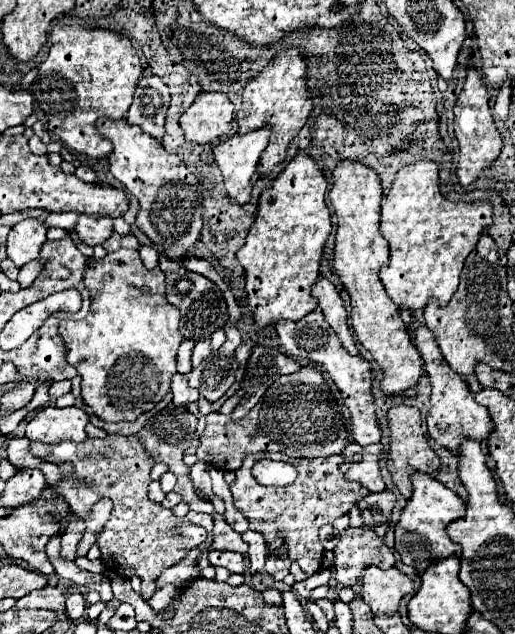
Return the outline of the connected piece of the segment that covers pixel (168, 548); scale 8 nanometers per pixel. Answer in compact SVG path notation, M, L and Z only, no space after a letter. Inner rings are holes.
M107 435L105 439L85 439L83 443L75 443L75 451L69 443L55 447L47 447L45 443L31 443L31 453L43 461L49 461L53 457L55 465L69 461L75 465L75 479L91 479L95 483L93 489L75 487L75 483L63 483L63 487L55 489L57 493L65 495L75 515L89 515L91 507L103 497L109 497L113 501L111 517L97 537L101 561L105 569L113 571L115 575L137 575L141 579L141 597L145 601L149 601L157 591L155 581L165 569L177 565L193 547L205 543L207 531L203 527L189 523L187 517L175 517L171 511L163 509L147 497L147 487L151 483L149 473L155 461L135 435Z

